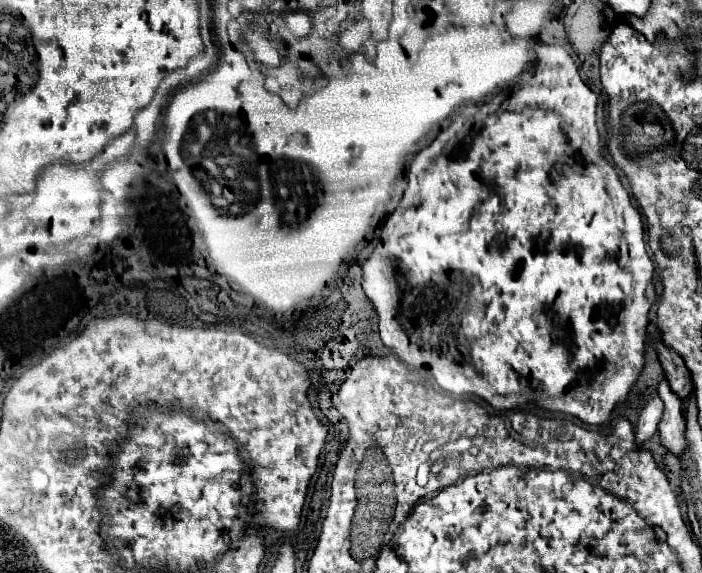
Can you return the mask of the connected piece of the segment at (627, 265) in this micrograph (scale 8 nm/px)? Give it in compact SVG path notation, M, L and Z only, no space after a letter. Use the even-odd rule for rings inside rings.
M541 44L535 54L537 58L529 72L521 74L491 102L475 106L467 118L455 120L447 128L453 130L453 134L445 138L441 148L433 142L431 148L417 154L411 164L409 186L403 200L387 218L381 244L363 266L363 290L377 310L383 344L409 366L429 370L443 390L453 394L477 394L497 410L535 402L549 410L577 416L587 424L605 424L615 404L627 398L629 388L643 368L647 314L655 300L653 262L645 252L641 216L637 208L633 208L615 168L599 154L599 132L595 126L597 94L581 80L575 60L563 46ZM551 184L571 184L569 196L555 198Z

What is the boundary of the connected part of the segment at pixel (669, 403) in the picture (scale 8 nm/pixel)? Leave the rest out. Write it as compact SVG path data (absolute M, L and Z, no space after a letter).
M665 378L659 380L657 392L659 392L659 396L661 396L663 404L665 404L663 418L661 418L661 424L659 424L661 442L673 454L679 456L679 452L683 450L683 424L685 424L683 400L679 396L675 396L675 392L669 388L669 384L667 384Z

